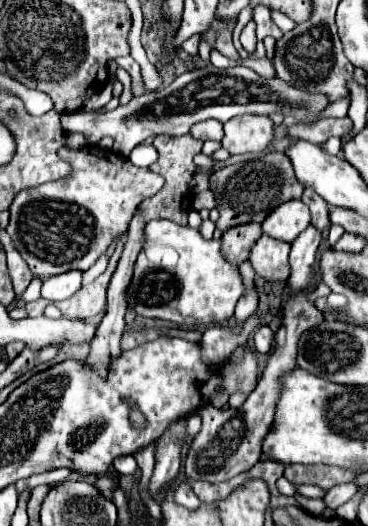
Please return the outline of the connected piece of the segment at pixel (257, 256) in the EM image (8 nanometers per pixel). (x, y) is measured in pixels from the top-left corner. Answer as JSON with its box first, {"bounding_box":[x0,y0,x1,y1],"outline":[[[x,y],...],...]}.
{"bounding_box":[250,233,290,281],"outline":[[[262,233],[262,237],[254,243],[250,251],[250,265],[266,281],[286,281],[290,275],[288,265],[290,255],[290,243],[272,239],[270,235]]]}

